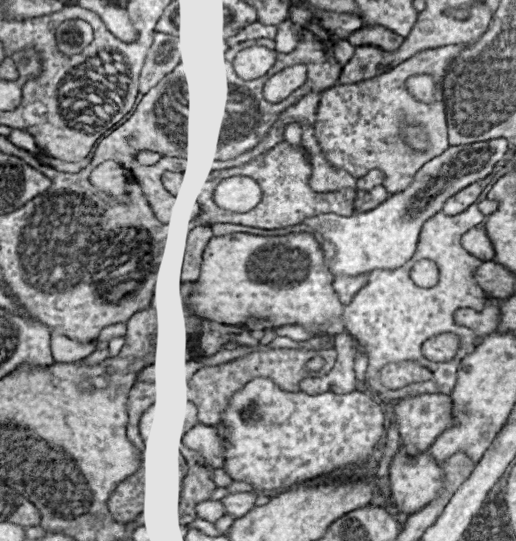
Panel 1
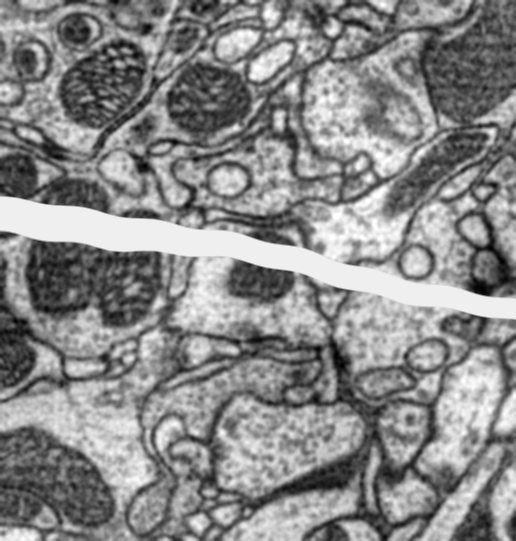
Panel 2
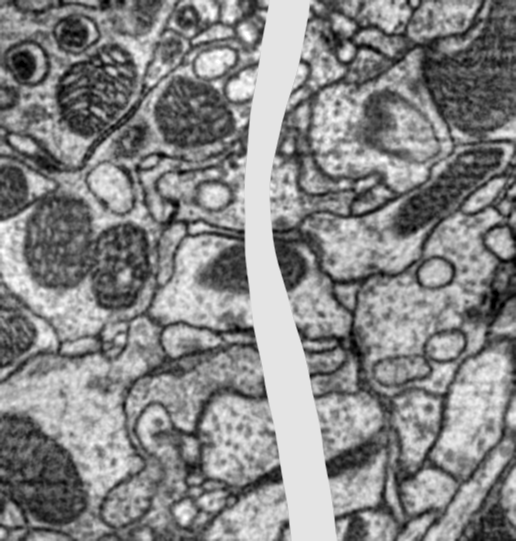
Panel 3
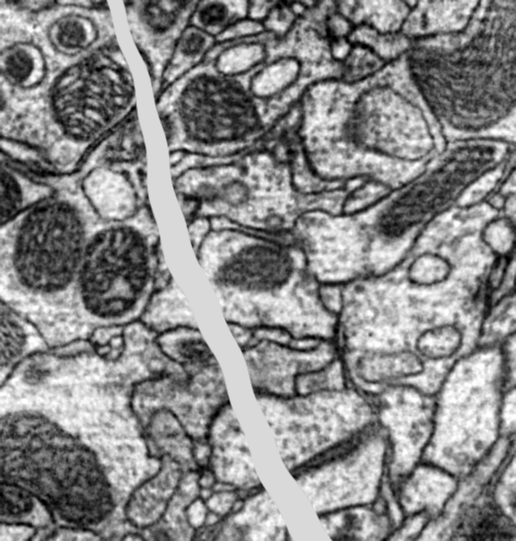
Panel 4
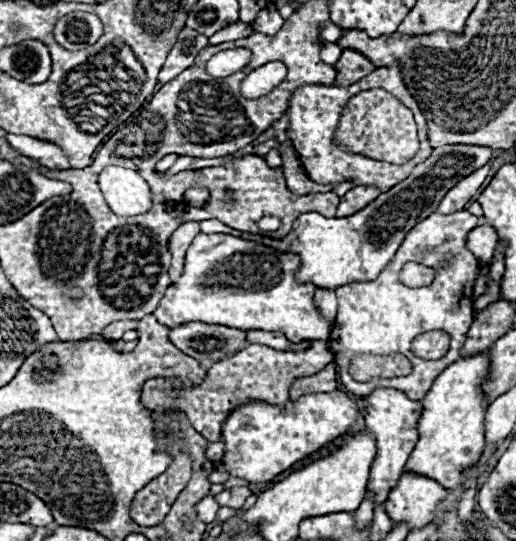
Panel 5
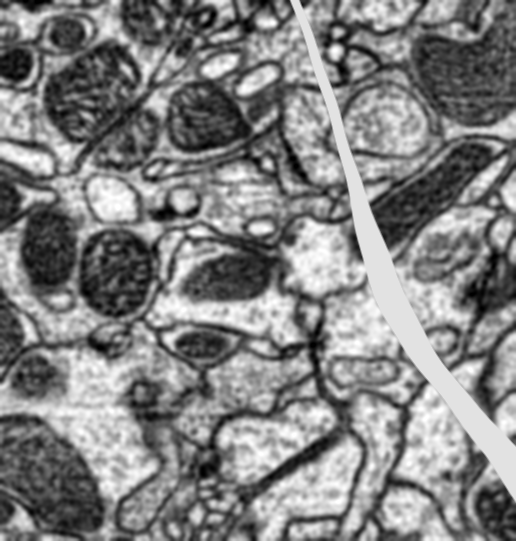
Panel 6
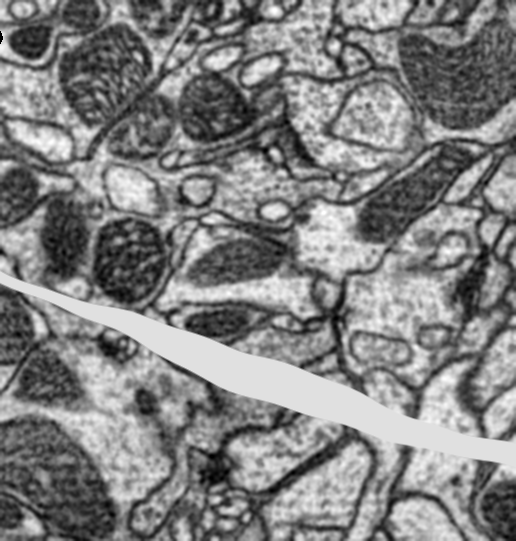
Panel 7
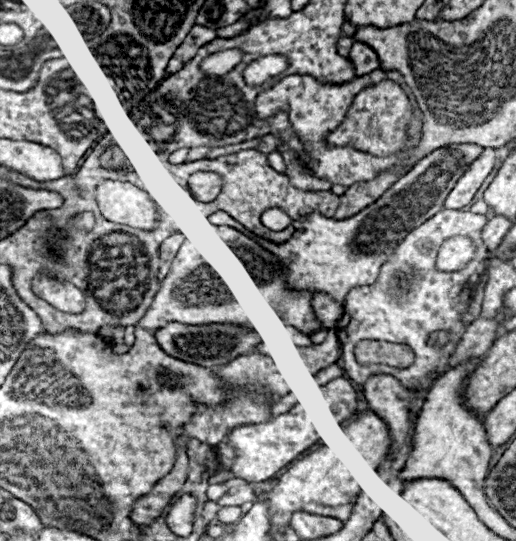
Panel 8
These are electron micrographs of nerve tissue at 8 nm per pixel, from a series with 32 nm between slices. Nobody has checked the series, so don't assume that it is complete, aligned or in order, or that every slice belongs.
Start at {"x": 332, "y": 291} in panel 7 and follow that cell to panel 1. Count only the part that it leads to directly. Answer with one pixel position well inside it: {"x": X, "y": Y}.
{"x": 347, "y": 287}

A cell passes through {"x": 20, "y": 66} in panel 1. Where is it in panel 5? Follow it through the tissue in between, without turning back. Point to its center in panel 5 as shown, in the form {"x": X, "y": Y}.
{"x": 29, "y": 61}

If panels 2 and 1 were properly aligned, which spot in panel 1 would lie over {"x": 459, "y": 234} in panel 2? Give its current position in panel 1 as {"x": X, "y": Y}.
{"x": 464, "y": 247}

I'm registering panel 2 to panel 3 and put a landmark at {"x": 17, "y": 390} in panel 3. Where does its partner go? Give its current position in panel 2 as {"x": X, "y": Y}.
{"x": 27, "y": 405}

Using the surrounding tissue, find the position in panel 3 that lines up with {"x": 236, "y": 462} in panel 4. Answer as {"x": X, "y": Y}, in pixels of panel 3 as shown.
{"x": 229, "y": 459}

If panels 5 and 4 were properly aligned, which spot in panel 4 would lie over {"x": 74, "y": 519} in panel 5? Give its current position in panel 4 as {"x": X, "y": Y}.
{"x": 72, "y": 520}

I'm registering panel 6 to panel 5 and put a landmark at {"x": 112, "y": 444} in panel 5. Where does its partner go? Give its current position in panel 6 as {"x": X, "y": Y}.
{"x": 99, "y": 450}

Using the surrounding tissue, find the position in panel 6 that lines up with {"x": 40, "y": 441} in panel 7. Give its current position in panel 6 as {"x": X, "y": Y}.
{"x": 29, "y": 438}

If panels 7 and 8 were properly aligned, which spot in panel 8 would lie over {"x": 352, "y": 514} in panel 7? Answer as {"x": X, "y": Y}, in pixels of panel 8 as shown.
{"x": 351, "y": 504}

